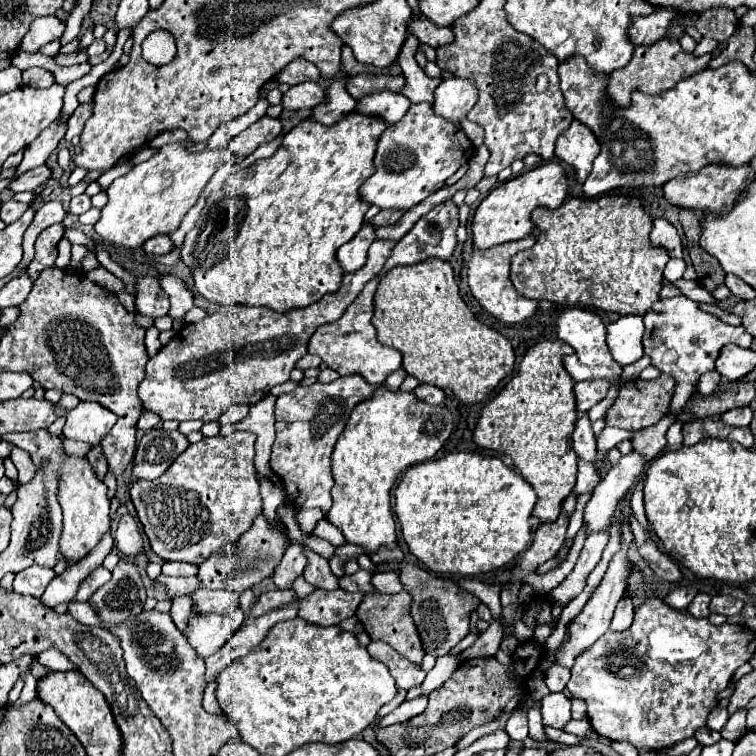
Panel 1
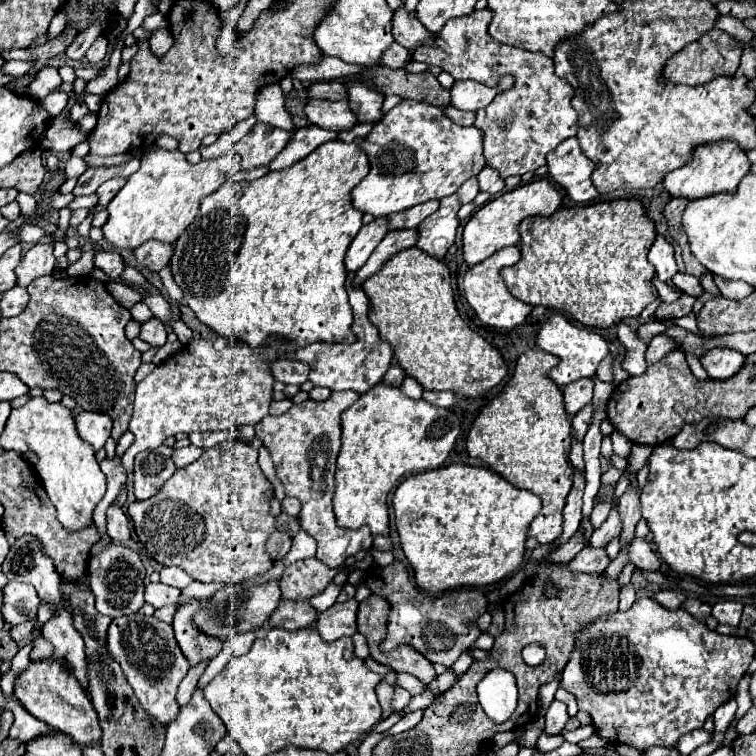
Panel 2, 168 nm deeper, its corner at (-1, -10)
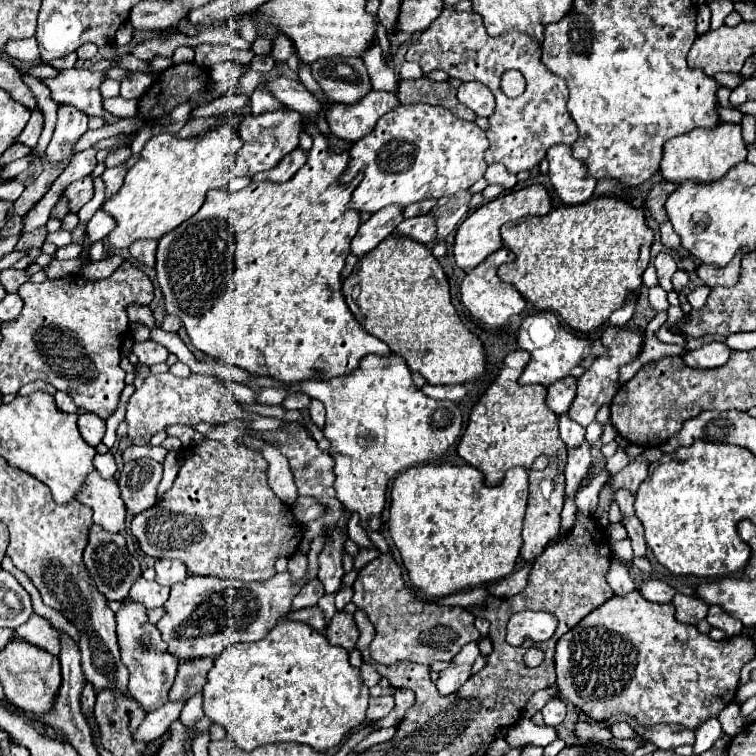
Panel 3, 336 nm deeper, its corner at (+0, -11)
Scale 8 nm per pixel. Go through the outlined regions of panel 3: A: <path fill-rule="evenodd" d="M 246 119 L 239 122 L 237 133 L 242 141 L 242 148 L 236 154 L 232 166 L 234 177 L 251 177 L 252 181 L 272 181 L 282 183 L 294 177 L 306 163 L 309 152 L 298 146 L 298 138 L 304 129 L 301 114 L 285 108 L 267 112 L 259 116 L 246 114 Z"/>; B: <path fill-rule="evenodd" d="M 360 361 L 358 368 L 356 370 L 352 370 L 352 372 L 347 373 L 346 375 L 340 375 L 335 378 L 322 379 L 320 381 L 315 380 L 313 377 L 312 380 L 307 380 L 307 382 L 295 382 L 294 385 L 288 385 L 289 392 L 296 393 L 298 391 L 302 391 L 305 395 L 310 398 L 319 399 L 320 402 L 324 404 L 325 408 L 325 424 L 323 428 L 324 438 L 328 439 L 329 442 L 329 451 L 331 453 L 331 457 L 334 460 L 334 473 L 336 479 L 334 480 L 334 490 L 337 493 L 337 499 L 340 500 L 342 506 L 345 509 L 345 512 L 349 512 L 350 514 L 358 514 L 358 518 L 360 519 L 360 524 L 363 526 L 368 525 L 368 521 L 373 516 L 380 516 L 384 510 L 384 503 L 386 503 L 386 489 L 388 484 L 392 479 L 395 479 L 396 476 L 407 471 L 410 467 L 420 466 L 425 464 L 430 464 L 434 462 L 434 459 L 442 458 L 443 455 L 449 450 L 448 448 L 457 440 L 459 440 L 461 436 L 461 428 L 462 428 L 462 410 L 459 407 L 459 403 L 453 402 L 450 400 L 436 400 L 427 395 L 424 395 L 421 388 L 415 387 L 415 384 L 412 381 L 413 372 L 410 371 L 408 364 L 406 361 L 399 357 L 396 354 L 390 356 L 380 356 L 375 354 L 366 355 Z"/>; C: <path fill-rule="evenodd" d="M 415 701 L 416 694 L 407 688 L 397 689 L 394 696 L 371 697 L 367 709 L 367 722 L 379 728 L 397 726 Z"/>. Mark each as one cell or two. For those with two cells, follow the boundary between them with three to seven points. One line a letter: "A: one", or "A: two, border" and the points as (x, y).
A: two, border (297, 146), (274, 166), (256, 172), (251, 177)
B: one
C: two, border (394, 696), (394, 706), (387, 715), (372, 723)

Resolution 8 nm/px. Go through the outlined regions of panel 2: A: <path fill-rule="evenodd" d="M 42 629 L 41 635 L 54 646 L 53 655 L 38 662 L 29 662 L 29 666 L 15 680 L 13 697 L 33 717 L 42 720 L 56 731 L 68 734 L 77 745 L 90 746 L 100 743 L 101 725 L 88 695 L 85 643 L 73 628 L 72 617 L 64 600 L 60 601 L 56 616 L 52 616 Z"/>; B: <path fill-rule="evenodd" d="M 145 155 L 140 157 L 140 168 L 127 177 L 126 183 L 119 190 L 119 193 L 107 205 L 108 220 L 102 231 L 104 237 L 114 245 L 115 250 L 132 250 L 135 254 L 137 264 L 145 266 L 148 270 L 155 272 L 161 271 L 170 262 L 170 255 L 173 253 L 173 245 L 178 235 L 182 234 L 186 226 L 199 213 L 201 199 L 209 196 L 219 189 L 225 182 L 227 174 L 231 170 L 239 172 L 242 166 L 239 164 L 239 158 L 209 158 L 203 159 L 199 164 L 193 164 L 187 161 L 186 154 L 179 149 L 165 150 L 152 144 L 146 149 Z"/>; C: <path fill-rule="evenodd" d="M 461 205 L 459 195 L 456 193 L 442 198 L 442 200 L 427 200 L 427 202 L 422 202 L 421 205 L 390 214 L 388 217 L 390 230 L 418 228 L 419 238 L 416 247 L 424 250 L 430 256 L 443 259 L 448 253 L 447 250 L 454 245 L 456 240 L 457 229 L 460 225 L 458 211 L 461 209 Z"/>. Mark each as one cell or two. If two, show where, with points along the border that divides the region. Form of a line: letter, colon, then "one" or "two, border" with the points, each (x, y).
A: two, border (52, 656), (70, 673), (87, 691)
B: two, border (172, 245), (158, 239), (147, 239), (134, 250)
C: two, border (440, 200), (438, 207), (418, 227)

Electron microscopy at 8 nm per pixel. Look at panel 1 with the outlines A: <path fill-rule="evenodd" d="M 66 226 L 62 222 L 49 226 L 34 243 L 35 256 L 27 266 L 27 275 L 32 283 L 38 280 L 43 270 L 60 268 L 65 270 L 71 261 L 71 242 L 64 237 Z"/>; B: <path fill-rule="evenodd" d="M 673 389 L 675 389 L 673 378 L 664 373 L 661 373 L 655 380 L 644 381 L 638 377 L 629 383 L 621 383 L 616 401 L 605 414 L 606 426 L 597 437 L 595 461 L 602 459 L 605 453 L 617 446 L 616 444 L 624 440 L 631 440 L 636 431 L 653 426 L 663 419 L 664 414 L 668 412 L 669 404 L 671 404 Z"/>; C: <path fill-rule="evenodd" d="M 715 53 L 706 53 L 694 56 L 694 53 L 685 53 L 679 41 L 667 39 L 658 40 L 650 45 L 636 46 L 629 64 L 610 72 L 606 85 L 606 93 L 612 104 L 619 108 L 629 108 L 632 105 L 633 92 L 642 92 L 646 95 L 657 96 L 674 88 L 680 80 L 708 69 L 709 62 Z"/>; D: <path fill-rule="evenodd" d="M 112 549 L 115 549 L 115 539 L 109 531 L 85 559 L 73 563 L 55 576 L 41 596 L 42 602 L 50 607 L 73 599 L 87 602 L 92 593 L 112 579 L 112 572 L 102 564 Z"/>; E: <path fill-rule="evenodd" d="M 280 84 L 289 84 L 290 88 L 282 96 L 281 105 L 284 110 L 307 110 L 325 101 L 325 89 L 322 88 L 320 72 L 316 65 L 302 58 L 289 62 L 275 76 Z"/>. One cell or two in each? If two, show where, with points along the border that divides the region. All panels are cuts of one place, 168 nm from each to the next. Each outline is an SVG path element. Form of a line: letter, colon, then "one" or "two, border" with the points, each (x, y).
A: two, border (63, 235), (55, 245), (57, 251), (57, 257), (54, 262), (55, 267)
B: two, border (606, 425), (633, 429), (635, 431)
C: one
D: two, border (102, 566), (97, 567), (81, 583), (75, 598)
E: two, border (317, 83), (304, 81), (290, 87)

